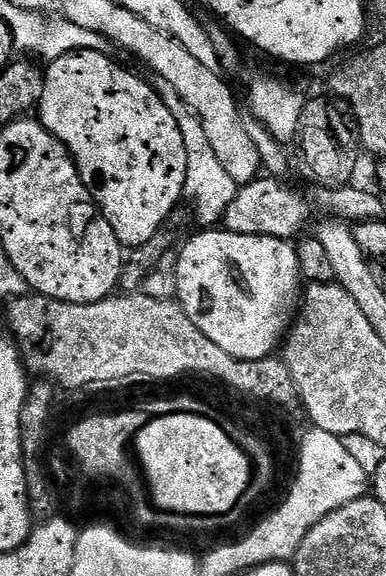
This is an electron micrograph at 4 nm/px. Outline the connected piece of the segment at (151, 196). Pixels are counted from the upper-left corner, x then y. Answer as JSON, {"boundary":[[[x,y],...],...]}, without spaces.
{"boundary":[[[96,48],[75,50],[47,63],[38,121],[68,149],[82,184],[92,193],[92,201],[99,206],[110,228],[114,228],[120,245],[135,248],[152,239],[154,232],[181,205],[186,184],[186,144],[182,144],[178,120],[170,116],[170,108],[162,104],[155,89],[98,51]]]}

